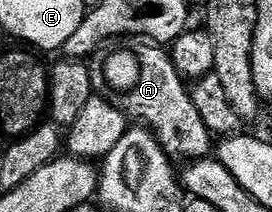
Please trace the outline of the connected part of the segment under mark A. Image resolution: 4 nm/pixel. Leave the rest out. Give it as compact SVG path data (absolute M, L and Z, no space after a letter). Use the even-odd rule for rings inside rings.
M143 36L127 37L123 43L119 39L105 40L104 43L96 45L96 51L90 57L90 67L93 93L105 97L116 108L121 108L125 116L133 121L142 122L143 127L155 134L165 152L174 156L176 152L177 161L180 159L180 162L191 162L213 155L214 133L208 129L206 122L202 122L202 114L198 114L198 106L194 106L192 93L186 87L184 77L178 74L171 55L155 40L145 40Z

